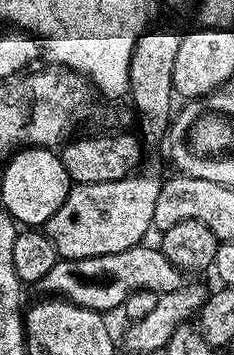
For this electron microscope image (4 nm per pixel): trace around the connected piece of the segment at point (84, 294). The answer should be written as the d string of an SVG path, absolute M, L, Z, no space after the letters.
M141 243L135 245L134 247L130 247L126 251L118 251L114 255L94 255L90 259L70 259L69 261L65 261L63 259L58 259L54 263L54 267L50 267L50 271L47 273L43 279L40 280L38 283L38 289L41 289L41 294L47 295L49 298L52 299L63 299L66 301L72 301L75 305L81 305L82 307L86 307L87 309L94 309L97 313L107 314L109 312L108 309L116 309L119 310L121 306L123 306L124 300L131 295L134 291L142 291L143 289L148 289L152 293L157 295L176 291L178 288L181 288L183 285L186 284L186 274L184 274L180 269L174 267L172 263L168 259L166 259L166 255L159 249L158 247L153 247L152 249L148 246L148 243Z

